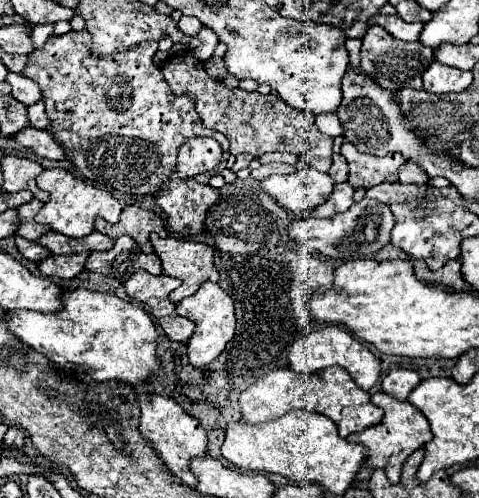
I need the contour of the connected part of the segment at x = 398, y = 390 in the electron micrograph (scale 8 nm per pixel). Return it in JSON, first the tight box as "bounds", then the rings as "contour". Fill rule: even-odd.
{"bounds":[382,369,420,401],"contour":[[[394,369],[382,379],[382,391],[404,401],[420,383],[420,375],[414,369]]]}

